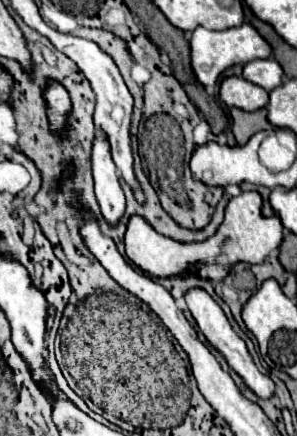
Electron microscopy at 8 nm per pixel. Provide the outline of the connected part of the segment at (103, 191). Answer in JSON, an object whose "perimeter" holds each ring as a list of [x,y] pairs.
{"perimeter":[[[100,131],[96,133],[96,141],[92,147],[92,173],[102,217],[110,227],[114,227],[124,215],[124,193],[118,181],[116,165],[112,163],[108,151],[108,143],[104,143],[104,135],[100,135]]]}

